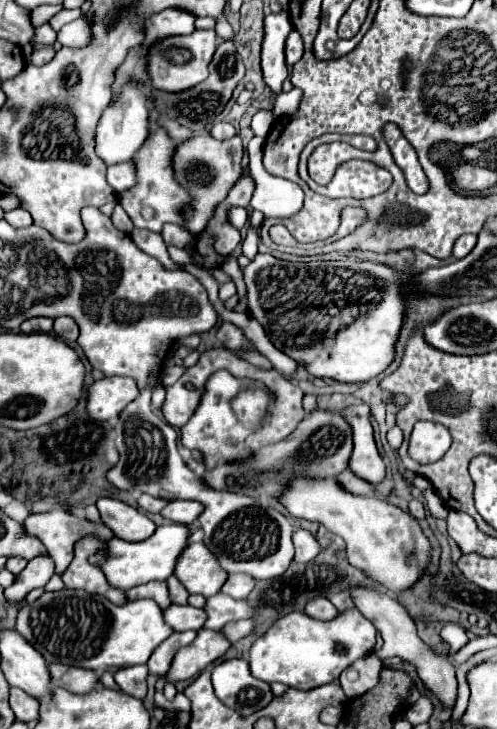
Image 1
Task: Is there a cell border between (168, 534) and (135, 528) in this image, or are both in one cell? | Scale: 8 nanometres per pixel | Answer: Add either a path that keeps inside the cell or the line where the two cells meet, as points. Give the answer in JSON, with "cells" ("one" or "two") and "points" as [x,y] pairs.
{"cells":"two","points":[[114,536],[130,542],[145,541],[145,539],[150,539],[151,535],[155,534],[159,524]]}

